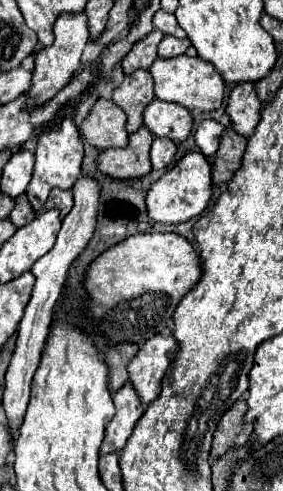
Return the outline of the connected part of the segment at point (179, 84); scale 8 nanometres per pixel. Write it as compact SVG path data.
M187 55L173 57L173 59L157 57L149 67L149 73L155 81L155 97L161 101L179 103L187 109L199 109L199 111L213 111L221 107L225 83L221 75L215 71L215 67L211 67L211 63L207 61L201 61L197 57L187 57Z

